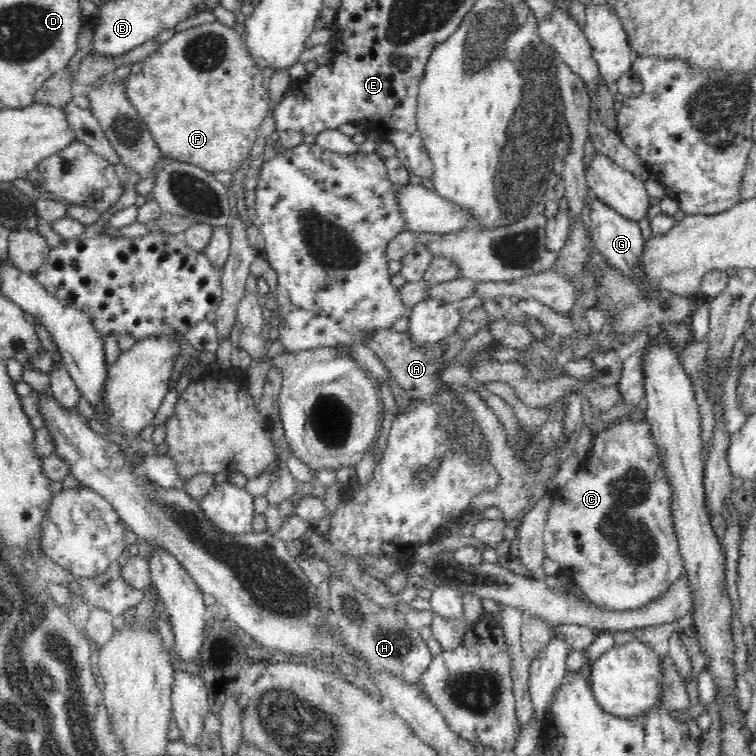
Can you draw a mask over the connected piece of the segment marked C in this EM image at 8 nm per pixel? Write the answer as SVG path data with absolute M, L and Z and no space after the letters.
M629 419L622 422L614 421L598 436L594 437L592 440L592 456L589 457L588 464L582 466L582 470L569 479L563 488L554 493L556 500L552 511L549 513L549 519L546 520L546 528L543 532L546 556L553 560L556 570L566 570L566 574L570 578L574 578L574 584L585 595L587 602L598 606L601 610L622 612L646 607L646 604L650 604L650 602L663 596L685 572L672 516L673 490L670 487L670 478L666 477L666 470L662 467L662 458L660 458L659 451L656 449L651 426L646 420L641 422L633 422Z

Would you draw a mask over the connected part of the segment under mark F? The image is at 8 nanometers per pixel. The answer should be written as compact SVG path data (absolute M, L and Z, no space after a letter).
M215 21L176 32L158 51L130 66L129 75L122 79L126 96L150 130L164 158L193 164L211 173L229 174L248 160L260 126L270 112L270 95L264 88L262 69L250 55L239 29Z

